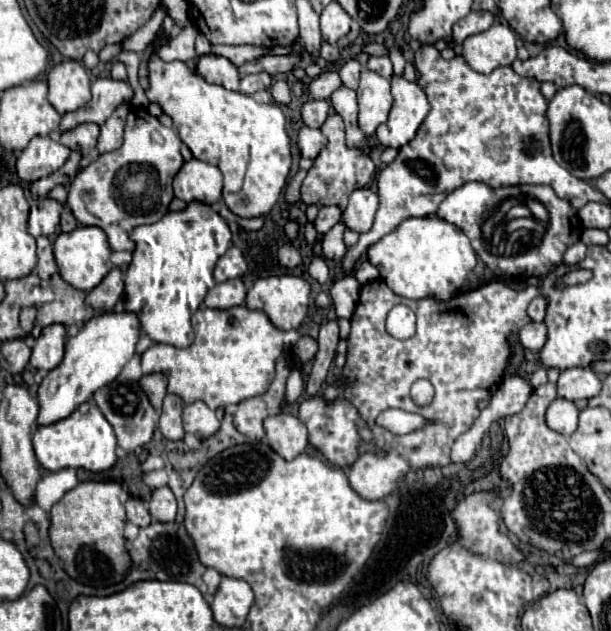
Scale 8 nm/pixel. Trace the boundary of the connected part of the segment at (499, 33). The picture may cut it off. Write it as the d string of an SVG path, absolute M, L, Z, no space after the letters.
M496 21L488 31L482 31L478 35L470 35L464 41L464 53L462 57L466 59L466 63L478 71L478 73L492 73L496 67L500 65L510 65L516 59L516 35L508 25L502 25L500 21Z

